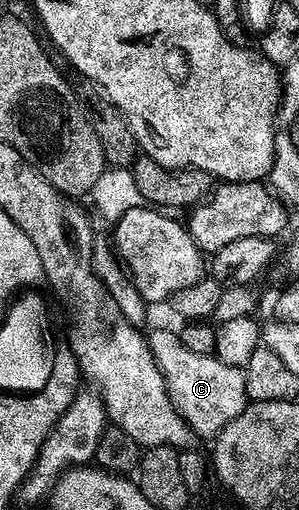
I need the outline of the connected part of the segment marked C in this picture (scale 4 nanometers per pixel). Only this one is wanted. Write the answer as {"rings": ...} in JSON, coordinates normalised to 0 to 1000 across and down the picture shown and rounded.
{"rings":[[[522,645],[502,653],[508,694],[542,727],[575,792],[659,859],[719,859],[756,833],[836,792],[816,725],[799,716],[759,716],[719,696],[662,696],[609,673],[599,651]]]}

